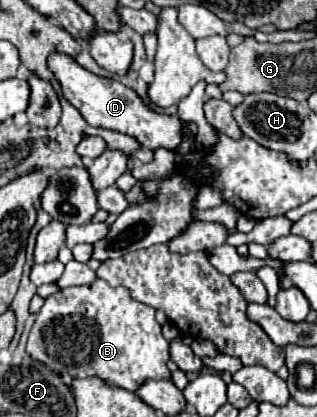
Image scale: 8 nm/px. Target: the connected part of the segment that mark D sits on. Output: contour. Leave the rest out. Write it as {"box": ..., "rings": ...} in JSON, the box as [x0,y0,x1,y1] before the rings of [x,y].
{"box":[49,53,183,149],"rings":[[[63,53],[51,55],[49,67],[63,87],[63,97],[79,109],[79,113],[87,119],[89,125],[127,133],[149,149],[157,149],[157,147],[175,149],[181,143],[183,133],[181,133],[179,117],[177,115],[159,115],[155,111],[151,111],[149,107],[143,105],[139,95],[133,89],[129,89],[127,85],[123,85],[121,81],[99,77],[99,75],[83,69],[69,55],[63,55]]]}

